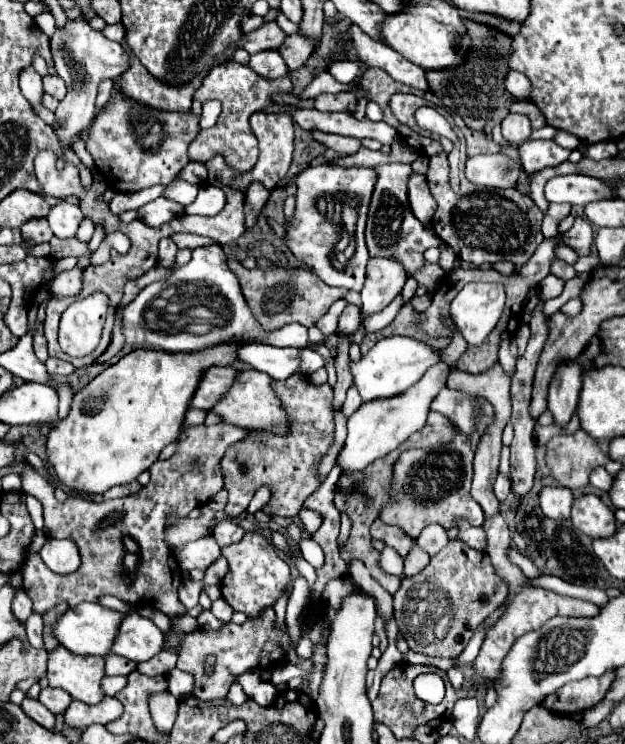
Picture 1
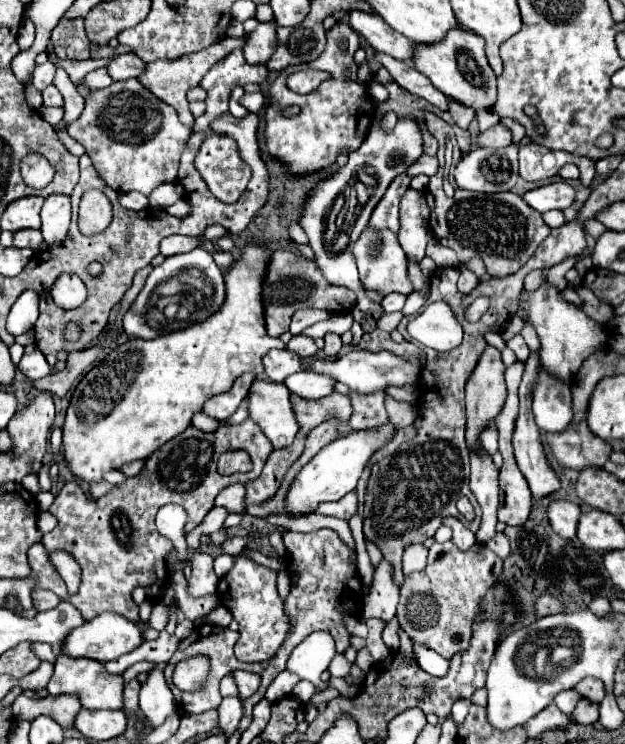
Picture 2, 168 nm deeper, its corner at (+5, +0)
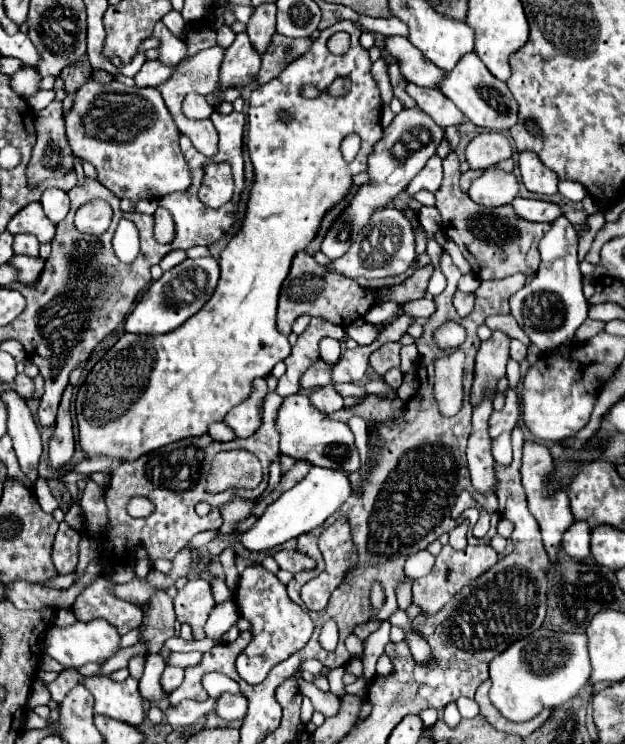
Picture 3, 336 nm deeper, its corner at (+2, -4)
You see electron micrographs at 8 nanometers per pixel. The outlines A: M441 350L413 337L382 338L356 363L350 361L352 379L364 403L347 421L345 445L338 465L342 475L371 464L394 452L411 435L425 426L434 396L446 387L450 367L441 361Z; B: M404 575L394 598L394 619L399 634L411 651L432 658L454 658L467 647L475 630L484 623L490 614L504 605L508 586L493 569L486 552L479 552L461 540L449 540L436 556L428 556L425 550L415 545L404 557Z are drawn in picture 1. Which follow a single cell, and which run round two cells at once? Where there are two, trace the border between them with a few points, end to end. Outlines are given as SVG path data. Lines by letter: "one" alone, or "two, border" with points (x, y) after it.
A: two, border (442, 361), (437, 362), (401, 393), (385, 398), (374, 398), (364, 402)
B: two, border (430, 558), (419, 571), (413, 575), (403, 576)

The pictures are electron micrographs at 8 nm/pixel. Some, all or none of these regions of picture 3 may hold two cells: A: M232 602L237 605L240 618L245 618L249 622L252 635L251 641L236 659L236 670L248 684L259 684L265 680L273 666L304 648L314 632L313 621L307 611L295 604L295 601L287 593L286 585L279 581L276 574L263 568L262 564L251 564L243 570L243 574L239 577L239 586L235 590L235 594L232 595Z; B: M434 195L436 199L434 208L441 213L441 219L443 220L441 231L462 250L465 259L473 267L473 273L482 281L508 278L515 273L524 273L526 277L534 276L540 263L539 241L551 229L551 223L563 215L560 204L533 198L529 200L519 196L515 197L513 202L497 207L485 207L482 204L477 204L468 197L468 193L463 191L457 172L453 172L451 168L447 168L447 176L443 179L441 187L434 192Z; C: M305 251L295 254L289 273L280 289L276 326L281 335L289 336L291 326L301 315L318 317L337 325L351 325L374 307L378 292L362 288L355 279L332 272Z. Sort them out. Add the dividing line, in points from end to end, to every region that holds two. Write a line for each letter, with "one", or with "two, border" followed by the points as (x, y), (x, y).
A: one
B: two, border (510, 202), (511, 208), (524, 219), (550, 223)
C: one

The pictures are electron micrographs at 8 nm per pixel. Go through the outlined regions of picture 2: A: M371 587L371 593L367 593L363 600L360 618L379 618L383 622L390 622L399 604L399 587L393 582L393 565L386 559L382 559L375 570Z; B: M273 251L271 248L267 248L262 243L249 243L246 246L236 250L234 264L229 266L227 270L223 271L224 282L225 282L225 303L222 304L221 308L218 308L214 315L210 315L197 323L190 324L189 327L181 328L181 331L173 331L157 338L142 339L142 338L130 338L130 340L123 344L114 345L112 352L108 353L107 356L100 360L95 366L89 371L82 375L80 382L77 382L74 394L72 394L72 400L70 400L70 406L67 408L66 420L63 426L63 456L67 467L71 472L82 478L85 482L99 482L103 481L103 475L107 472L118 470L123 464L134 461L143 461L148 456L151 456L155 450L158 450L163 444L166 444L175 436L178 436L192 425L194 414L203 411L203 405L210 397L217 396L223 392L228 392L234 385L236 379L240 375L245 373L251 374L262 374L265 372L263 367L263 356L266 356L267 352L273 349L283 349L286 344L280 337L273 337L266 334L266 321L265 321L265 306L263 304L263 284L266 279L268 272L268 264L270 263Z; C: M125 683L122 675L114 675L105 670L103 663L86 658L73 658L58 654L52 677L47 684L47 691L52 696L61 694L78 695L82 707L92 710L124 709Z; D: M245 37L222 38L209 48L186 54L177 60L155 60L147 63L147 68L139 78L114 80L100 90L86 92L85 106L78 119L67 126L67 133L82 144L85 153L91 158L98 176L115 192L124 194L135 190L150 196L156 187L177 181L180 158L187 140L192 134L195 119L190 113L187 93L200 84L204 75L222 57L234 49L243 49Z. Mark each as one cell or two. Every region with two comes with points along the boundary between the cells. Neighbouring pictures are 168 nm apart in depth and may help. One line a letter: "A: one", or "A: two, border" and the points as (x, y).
A: one
B: one
C: one
D: two, border (139, 78), (139, 81), (144, 86), (168, 104), (177, 114), (177, 118), (191, 129)

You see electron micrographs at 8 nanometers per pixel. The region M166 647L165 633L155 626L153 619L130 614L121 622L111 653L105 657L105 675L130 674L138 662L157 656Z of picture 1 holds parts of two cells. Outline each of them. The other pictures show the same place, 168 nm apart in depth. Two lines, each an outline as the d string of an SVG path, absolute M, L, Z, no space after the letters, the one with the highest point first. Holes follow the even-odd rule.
M136 613L121 622L111 653L140 663L157 656L166 647L165 633L155 626L153 619Z
M110 653L105 657L105 675L109 677L130 674L136 667L136 662L132 662L124 656Z

